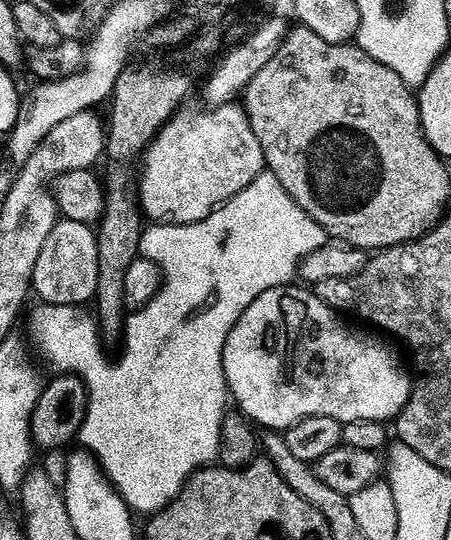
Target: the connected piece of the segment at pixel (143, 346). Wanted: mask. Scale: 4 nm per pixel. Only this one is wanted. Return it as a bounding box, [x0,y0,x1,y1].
[29,169,327,513]

